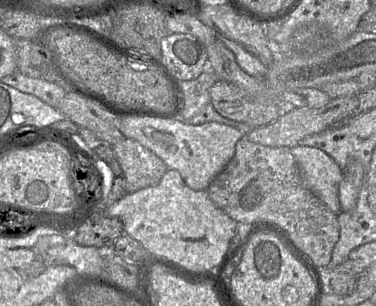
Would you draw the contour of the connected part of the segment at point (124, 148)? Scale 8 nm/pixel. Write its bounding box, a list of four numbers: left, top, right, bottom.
[112,138,168,193]

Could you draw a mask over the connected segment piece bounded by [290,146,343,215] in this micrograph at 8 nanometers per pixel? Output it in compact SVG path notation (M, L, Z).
M308 146L291 149L298 165L303 185L318 197L333 213L341 211L338 186L343 170L323 150Z

